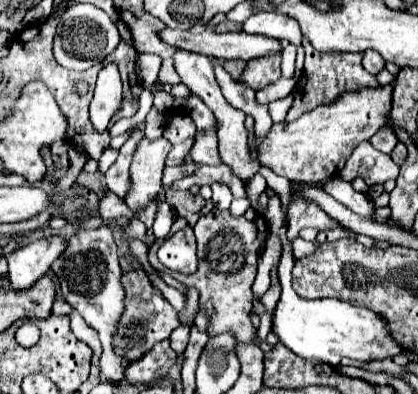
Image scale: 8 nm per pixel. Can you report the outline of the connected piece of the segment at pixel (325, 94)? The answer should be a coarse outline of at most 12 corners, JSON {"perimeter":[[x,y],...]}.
{"perimeter":[[306,37],[286,121],[344,91],[378,87],[362,53],[322,53]]}

